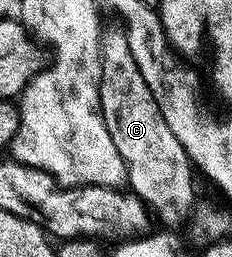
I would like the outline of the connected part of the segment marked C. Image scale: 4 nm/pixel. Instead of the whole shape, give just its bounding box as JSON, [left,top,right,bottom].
[99,28,195,225]

